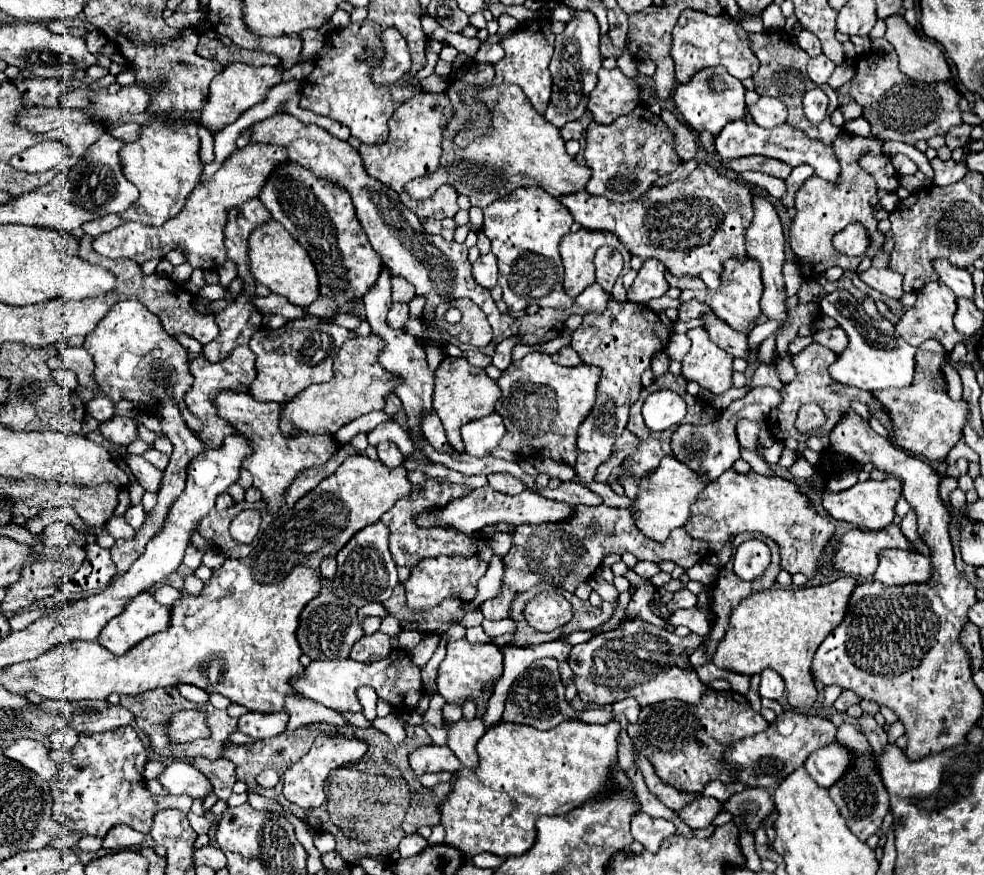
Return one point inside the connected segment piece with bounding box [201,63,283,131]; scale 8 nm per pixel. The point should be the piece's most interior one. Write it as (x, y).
(238, 87)

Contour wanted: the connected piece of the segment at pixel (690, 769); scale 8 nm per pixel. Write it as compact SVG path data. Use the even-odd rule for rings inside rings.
M711 689L711 693L705 693L697 705L671 699L643 707L639 721L627 725L627 733L641 755L651 761L663 783L673 785L679 791L703 791L707 783L717 779L725 785L733 785L735 781L727 777L727 769L719 765L719 757L723 757L725 745L729 747L731 743L765 731L767 727L767 721L751 709L745 695Z

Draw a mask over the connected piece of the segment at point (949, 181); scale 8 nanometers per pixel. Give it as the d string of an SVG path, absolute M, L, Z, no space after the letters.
M935 157L935 159L931 159L931 167L935 171L935 179L933 179L935 185L953 185L959 179L963 179L965 173L967 173L967 165L957 163L953 159L941 161L941 159Z

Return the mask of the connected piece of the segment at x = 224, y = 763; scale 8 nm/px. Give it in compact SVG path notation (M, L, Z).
M195 757L193 765L205 773L209 777L209 781L213 783L213 789L215 789L215 795L223 801L227 801L233 793L233 785L235 785L235 765L229 761L229 759L215 759L215 761L209 761L205 757Z

